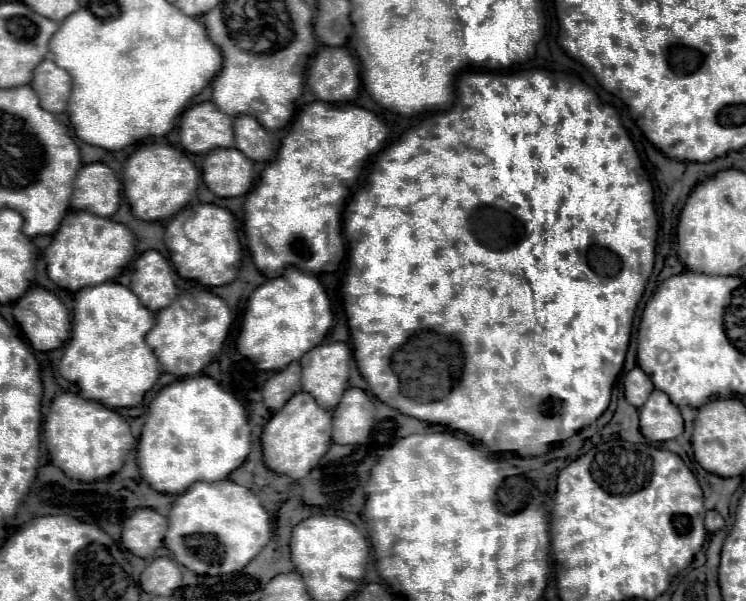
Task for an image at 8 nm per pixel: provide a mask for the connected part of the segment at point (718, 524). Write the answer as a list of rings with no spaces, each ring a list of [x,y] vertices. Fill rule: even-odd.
[[[709,510],[707,516],[705,516],[705,528],[707,528],[709,532],[717,532],[717,530],[721,530],[723,526],[725,526],[725,522],[723,522],[723,518],[719,516],[719,512]]]

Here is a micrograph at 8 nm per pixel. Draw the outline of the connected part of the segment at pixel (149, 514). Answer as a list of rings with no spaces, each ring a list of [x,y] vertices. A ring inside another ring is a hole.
[[[137,508],[123,524],[123,546],[141,558],[151,558],[167,532],[167,518],[153,508]]]

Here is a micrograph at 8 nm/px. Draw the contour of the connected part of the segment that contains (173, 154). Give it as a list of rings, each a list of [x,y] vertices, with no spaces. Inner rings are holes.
[[[143,144],[125,162],[123,169],[123,194],[131,204],[131,212],[141,220],[167,220],[177,214],[185,204],[187,196],[197,190],[197,168],[181,152],[169,144]]]

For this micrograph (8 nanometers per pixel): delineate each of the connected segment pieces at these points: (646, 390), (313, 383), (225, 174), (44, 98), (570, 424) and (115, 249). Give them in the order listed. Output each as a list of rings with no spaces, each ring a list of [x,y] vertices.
[[[635,366],[633,370],[629,370],[627,374],[625,374],[625,398],[627,398],[627,402],[629,404],[633,404],[633,406],[643,406],[645,404],[645,400],[647,400],[647,396],[653,392],[653,384],[651,384],[651,380],[649,380],[649,376],[639,368],[639,366]]]
[[[325,342],[315,346],[313,350],[309,350],[303,358],[301,358],[301,384],[303,390],[309,392],[311,396],[315,396],[317,404],[325,410],[335,410],[335,406],[339,404],[345,388],[347,388],[347,378],[349,378],[349,360],[351,360],[351,348],[345,342]]]
[[[215,148],[203,156],[203,180],[217,196],[243,196],[253,186],[253,162],[237,148]]]
[[[43,60],[35,72],[31,88],[37,92],[41,106],[53,114],[65,112],[69,92],[71,92],[71,76],[67,70],[59,68],[53,60]]]
[[[542,69],[518,73],[465,72],[457,96],[451,110],[426,115],[418,125],[379,152],[365,186],[345,208],[343,232],[349,244],[347,294],[353,298],[367,298],[345,300],[355,360],[371,392],[391,408],[431,424],[461,430],[475,441],[483,442],[486,449],[494,453],[541,456],[541,450],[545,451],[552,443],[567,440],[581,428],[593,424],[609,406],[611,390],[623,371],[635,308],[653,272],[658,230],[654,190],[641,168],[639,154],[629,134],[621,126],[617,110],[603,104],[587,84],[575,78],[553,78]]]
[[[83,210],[67,212],[63,224],[53,236],[53,242],[45,250],[49,278],[57,286],[71,292],[107,280],[115,280],[133,256],[135,256],[135,236],[127,226]]]

